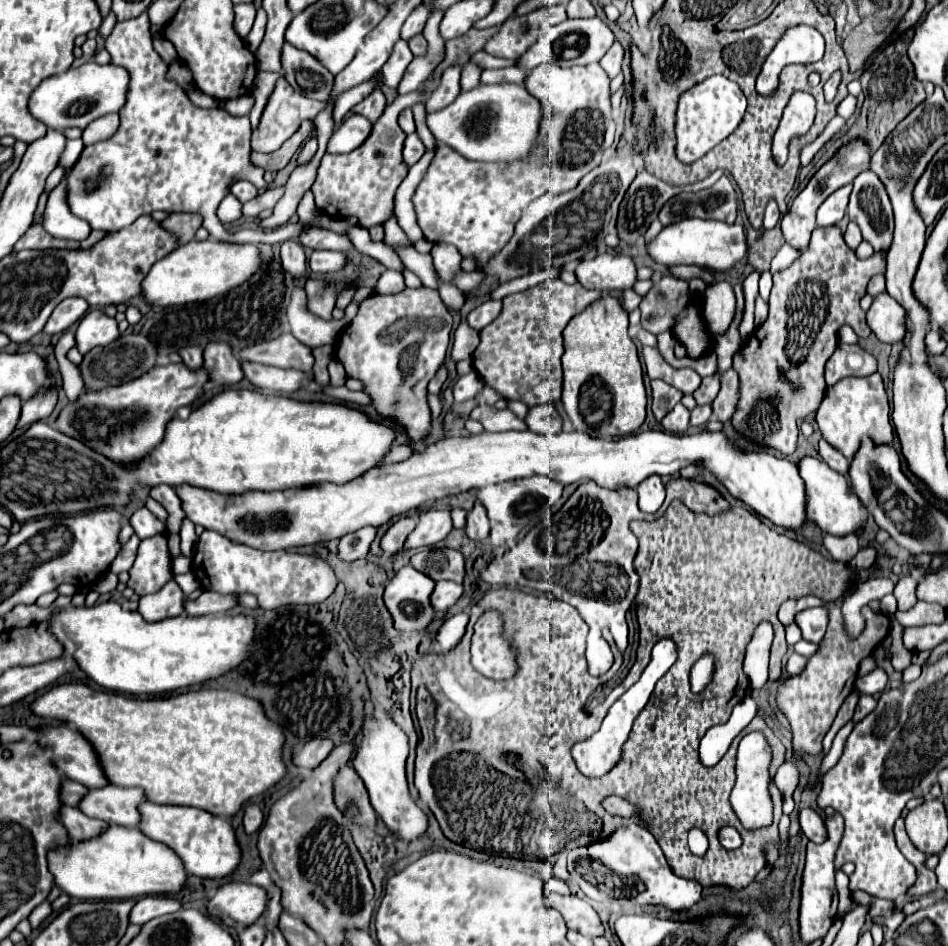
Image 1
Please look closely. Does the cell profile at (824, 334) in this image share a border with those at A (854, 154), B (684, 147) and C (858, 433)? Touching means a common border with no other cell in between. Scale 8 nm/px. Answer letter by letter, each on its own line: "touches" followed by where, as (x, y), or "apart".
A: touches (809, 240)
B: apart
C: touches (820, 402)

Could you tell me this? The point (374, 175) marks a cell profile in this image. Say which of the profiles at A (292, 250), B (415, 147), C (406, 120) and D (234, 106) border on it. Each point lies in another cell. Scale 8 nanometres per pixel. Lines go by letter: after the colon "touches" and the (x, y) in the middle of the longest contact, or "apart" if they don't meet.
A: apart
B: touches (402, 154)
C: touches (398, 122)
D: apart

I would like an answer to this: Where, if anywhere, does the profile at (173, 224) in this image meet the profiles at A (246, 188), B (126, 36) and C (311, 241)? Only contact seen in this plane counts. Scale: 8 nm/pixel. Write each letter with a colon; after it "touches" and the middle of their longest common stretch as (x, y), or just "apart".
A: apart
B: touches (190, 212)
C: apart

